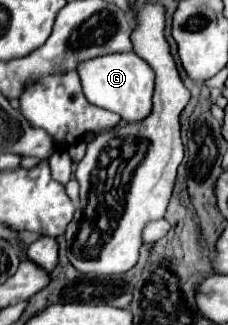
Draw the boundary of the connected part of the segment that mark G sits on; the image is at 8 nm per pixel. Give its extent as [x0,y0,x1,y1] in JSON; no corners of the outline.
[76,52,154,122]

